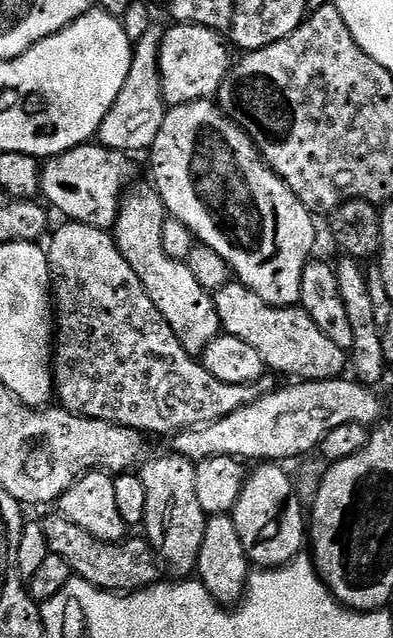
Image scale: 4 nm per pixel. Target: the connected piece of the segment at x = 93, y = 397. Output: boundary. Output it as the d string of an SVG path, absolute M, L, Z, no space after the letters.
M66 222L63 225L63 228L56 229L57 227L55 227L53 229L53 232L55 231L54 237L52 237L52 232L46 253L50 263L52 304L56 309L56 339L52 345L54 390L57 403L61 407L68 409L70 413L75 413L77 416L90 417L98 421L107 421L109 424L122 425L125 428L136 429L143 434L152 432L154 434L172 436L174 433L181 432L186 428L201 427L203 424L216 422L220 418L224 418L256 402L271 391L272 385L269 384L269 379L266 378L257 380L254 384L229 384L228 382L220 382L216 378L212 378L212 374L208 374L208 370L195 357L188 355L184 350L184 346L180 346L176 334L172 334L172 326L168 326L164 314L160 314L160 310L156 310L152 298L148 298L140 278L136 278L136 270L132 270L132 266L128 266L124 254L120 254L118 243L114 240L113 235L105 228L88 226L87 224Z

